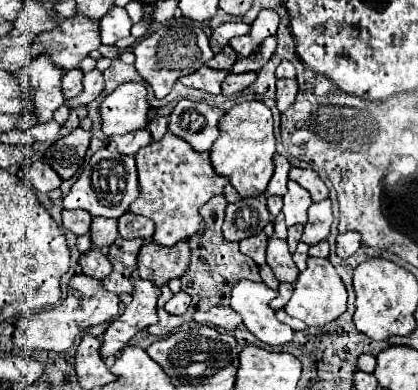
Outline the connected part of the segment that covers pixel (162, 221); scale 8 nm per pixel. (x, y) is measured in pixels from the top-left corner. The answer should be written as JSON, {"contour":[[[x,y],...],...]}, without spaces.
{"contour":[[[167,132],[163,140],[151,142],[147,148],[141,148],[135,160],[141,196],[131,202],[129,210],[155,222],[153,240],[163,246],[173,246],[175,242],[197,234],[201,230],[199,208],[213,196],[223,194],[223,188],[229,184],[229,178],[215,174],[213,166],[209,164],[209,152],[191,150],[187,142],[171,132]]]}

